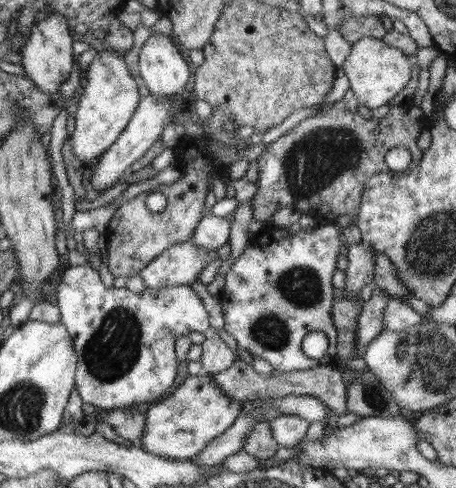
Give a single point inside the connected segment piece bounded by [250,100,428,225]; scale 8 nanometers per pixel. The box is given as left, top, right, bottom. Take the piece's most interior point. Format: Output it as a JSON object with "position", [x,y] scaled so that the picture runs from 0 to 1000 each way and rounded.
{"position":[706,336]}

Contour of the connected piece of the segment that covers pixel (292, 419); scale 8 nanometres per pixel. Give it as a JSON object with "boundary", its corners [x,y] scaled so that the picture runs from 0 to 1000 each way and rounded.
{"boundary":[[[627,848],[627,852],[605,852],[592,869],[596,898],[605,902],[612,916],[645,920],[671,900],[675,861],[649,852],[649,848]]]}

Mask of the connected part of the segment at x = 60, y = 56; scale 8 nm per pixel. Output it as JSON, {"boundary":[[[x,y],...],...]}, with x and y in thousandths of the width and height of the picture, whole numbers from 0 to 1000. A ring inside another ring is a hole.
{"boundary":[[[114,23],[88,45],[68,53],[59,88],[48,105],[46,135],[57,156],[79,170],[99,191],[127,191],[134,172],[154,156],[167,117],[160,111],[160,78],[156,76],[147,37]]]}

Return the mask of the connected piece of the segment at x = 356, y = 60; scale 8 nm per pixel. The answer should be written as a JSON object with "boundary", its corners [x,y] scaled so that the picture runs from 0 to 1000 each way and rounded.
{"boundary":[[[794,76],[772,90],[770,111],[750,139],[787,213],[816,223],[851,213],[895,172],[906,129],[901,119],[838,80]]]}

